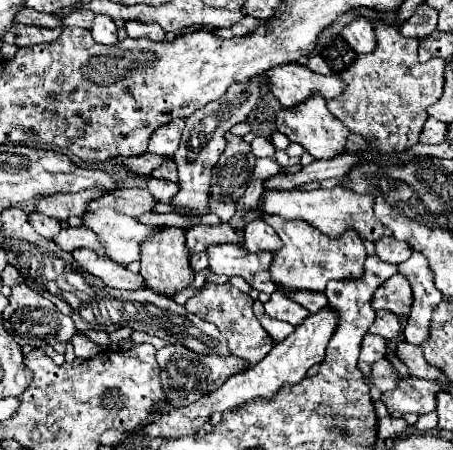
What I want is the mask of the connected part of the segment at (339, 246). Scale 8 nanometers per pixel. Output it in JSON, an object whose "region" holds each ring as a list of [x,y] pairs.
{"region":[[[265,217],[265,221],[277,231],[283,241],[283,247],[273,253],[273,263],[269,271],[271,279],[285,291],[323,291],[329,279],[363,275],[363,261],[367,259],[367,253],[355,229],[349,229],[347,233],[343,233],[343,237],[331,239],[319,233],[319,229],[307,225],[305,221],[287,221],[281,217]]]}

